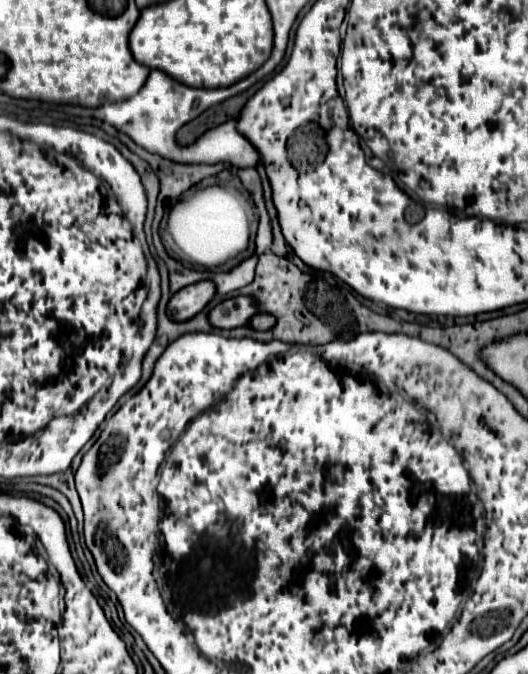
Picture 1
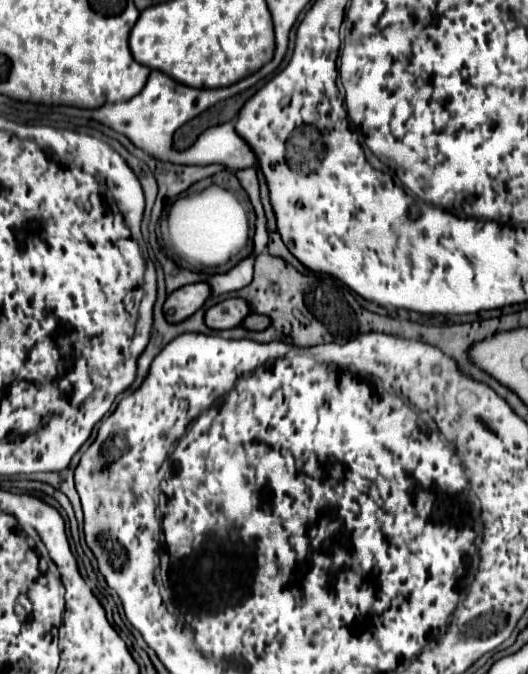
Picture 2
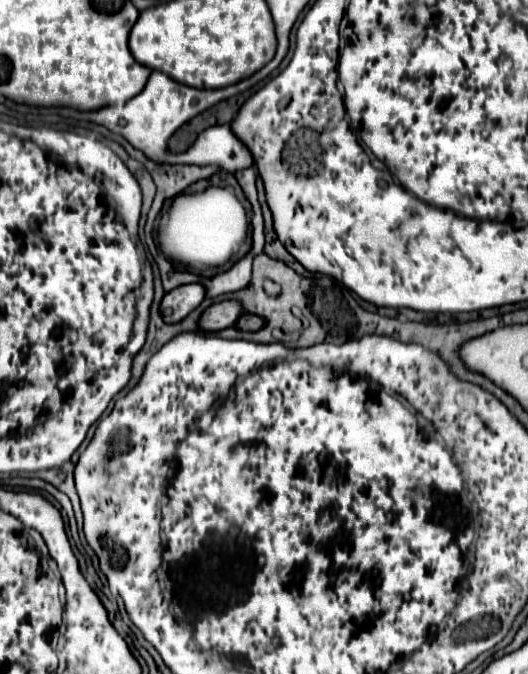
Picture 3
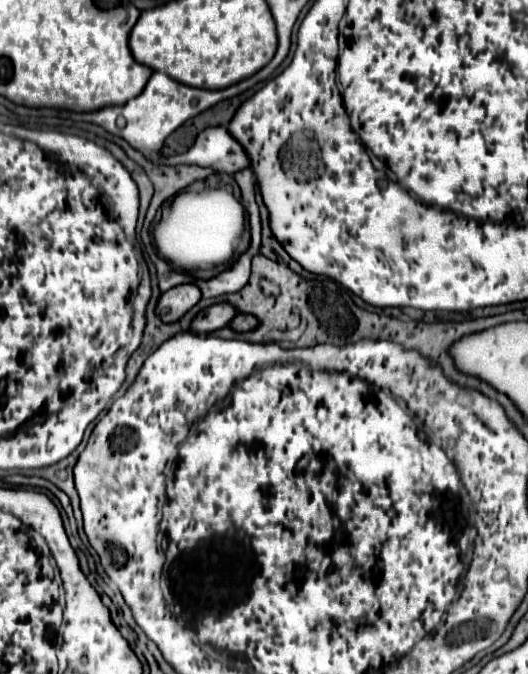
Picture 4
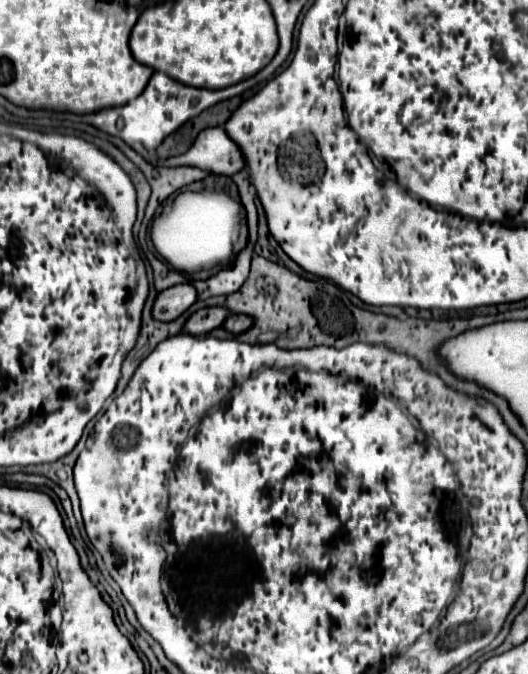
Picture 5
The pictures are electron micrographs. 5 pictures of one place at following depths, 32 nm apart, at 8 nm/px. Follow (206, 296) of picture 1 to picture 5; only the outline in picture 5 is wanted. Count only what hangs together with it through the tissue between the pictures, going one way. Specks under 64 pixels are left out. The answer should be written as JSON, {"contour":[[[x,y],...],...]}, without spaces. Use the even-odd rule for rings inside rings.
{"contour":[[[190,284],[170,286],[162,292],[158,292],[154,306],[152,306],[152,318],[160,320],[160,322],[176,320],[194,302],[196,302],[196,290]]]}

